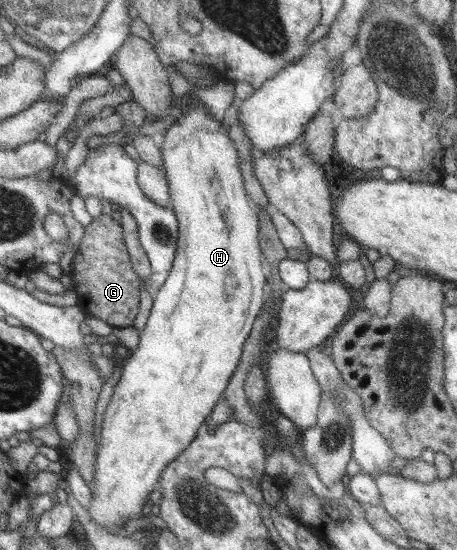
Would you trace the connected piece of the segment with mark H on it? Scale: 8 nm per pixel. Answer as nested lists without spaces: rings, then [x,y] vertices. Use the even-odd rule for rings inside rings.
[[[188,93],[194,95],[194,101],[190,107],[188,112],[184,113],[184,116],[178,119],[178,122],[172,124],[169,129],[167,129],[166,133],[164,133],[164,142],[162,144],[161,152],[163,155],[163,166],[165,167],[165,175],[167,177],[169,183],[169,192],[171,195],[171,203],[170,207],[175,210],[175,213],[178,217],[179,222],[179,241],[178,241],[178,251],[175,253],[175,261],[173,266],[171,267],[171,272],[167,277],[167,280],[159,287],[156,291],[156,294],[153,298],[153,305],[150,310],[150,315],[146,323],[146,327],[142,333],[140,333],[140,341],[138,347],[135,350],[128,352],[128,356],[126,355],[126,363],[122,365],[122,375],[120,375],[120,379],[118,379],[118,383],[116,383],[116,387],[114,389],[114,393],[112,395],[112,399],[104,413],[104,420],[102,421],[102,441],[100,444],[100,448],[97,448],[97,456],[96,456],[96,464],[94,464],[94,483],[92,487],[93,498],[91,501],[91,506],[87,509],[90,513],[90,517],[92,522],[96,522],[98,525],[101,525],[104,529],[114,534],[116,526],[122,525],[122,523],[127,523],[126,519],[130,517],[130,515],[142,515],[142,507],[144,507],[144,503],[148,501],[148,493],[150,491],[154,491],[156,489],[156,485],[160,483],[160,477],[163,476],[163,473],[167,469],[168,465],[170,465],[176,457],[178,457],[185,449],[191,444],[191,441],[195,439],[198,435],[198,427],[206,421],[206,417],[214,412],[216,405],[220,402],[220,397],[222,397],[222,393],[224,389],[227,389],[227,385],[231,381],[231,378],[234,376],[234,371],[239,368],[239,365],[243,359],[243,353],[245,352],[245,347],[247,341],[251,337],[251,333],[255,327],[255,321],[259,317],[259,313],[262,312],[263,305],[268,300],[268,292],[267,292],[267,270],[265,267],[265,262],[263,260],[263,250],[262,250],[262,241],[260,240],[260,221],[259,214],[257,209],[252,207],[252,201],[250,201],[250,196],[246,195],[246,191],[244,191],[244,187],[242,187],[242,175],[240,175],[240,169],[238,169],[238,161],[240,158],[238,157],[238,152],[236,148],[233,146],[232,141],[228,138],[228,127],[222,124],[222,120],[219,120],[210,112],[210,109],[207,109],[207,106],[195,95],[195,93]]]

